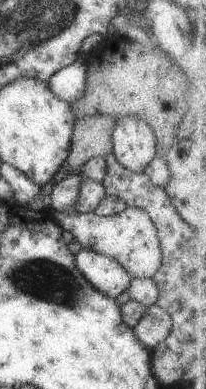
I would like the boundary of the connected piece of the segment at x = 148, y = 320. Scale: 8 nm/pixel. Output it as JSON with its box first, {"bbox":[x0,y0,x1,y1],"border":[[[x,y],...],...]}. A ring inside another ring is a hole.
{"bbox":[133,303,171,351],"border":[[[155,303],[146,307],[142,317],[134,325],[133,332],[139,342],[149,351],[158,345],[171,328],[171,317],[165,309]]]}

